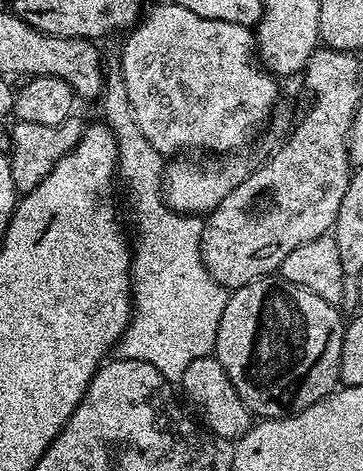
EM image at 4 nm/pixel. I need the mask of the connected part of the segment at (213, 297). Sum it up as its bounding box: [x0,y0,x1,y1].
[99,56,230,383]

